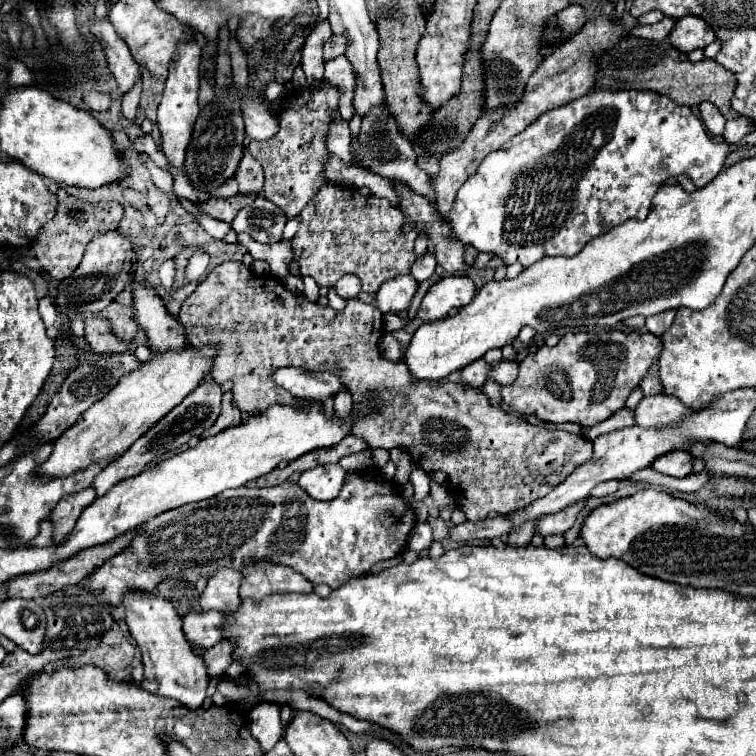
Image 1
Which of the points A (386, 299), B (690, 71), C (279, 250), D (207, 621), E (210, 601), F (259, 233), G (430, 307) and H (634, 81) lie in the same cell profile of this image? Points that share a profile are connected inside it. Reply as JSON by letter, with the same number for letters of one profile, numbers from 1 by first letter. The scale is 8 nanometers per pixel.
{"A":1,"B":2,"C":3,"D":4,"E":5,"F":6,"G":7,"H":2}

